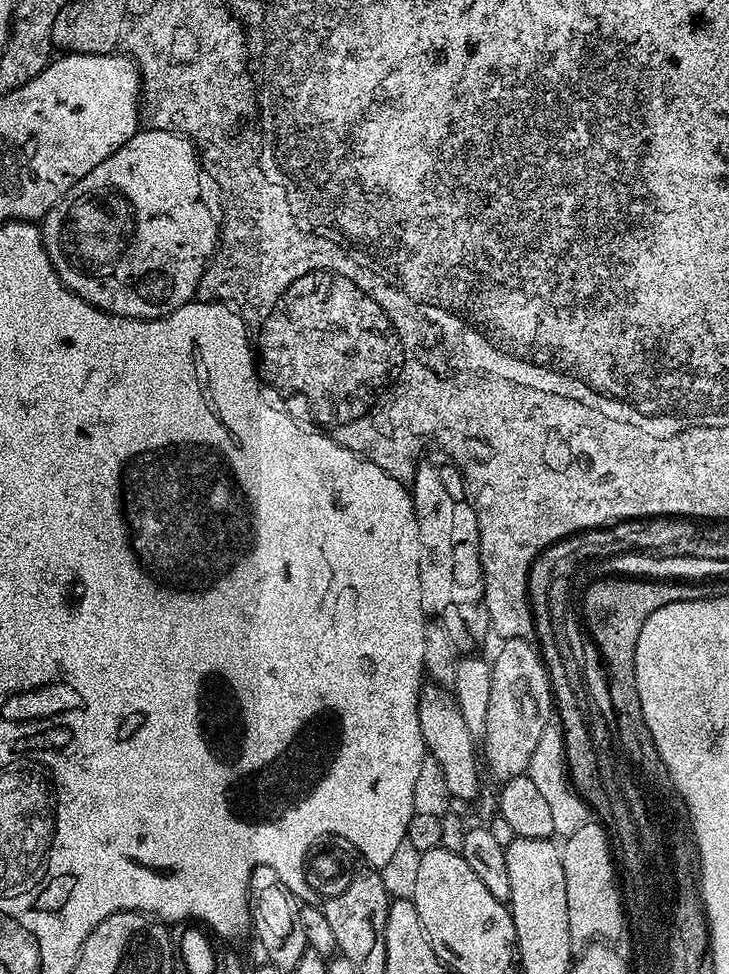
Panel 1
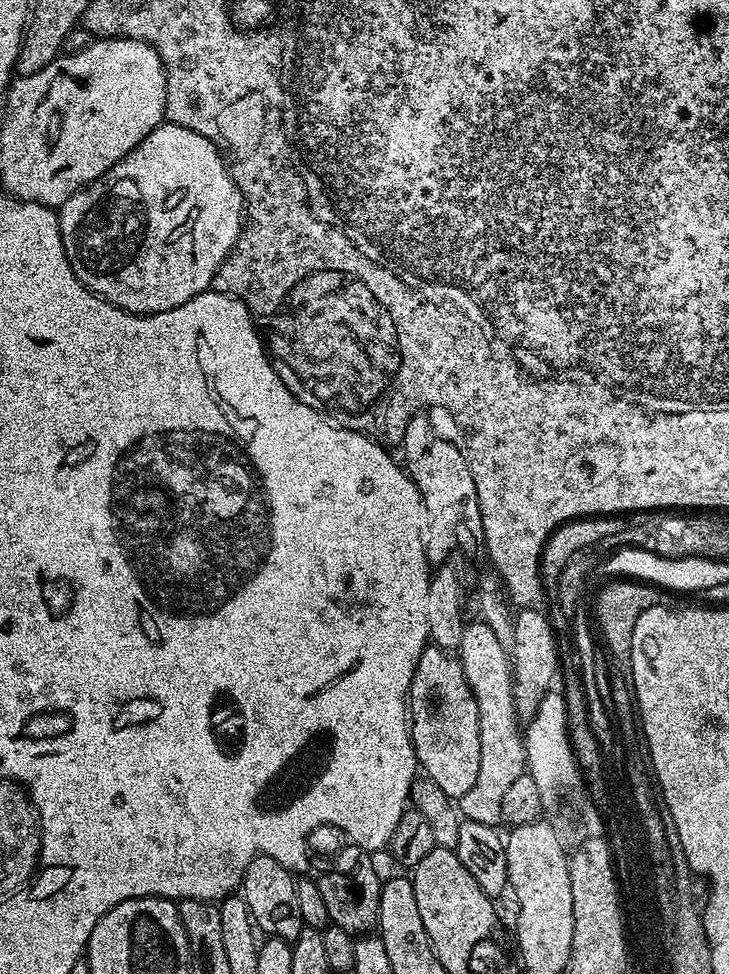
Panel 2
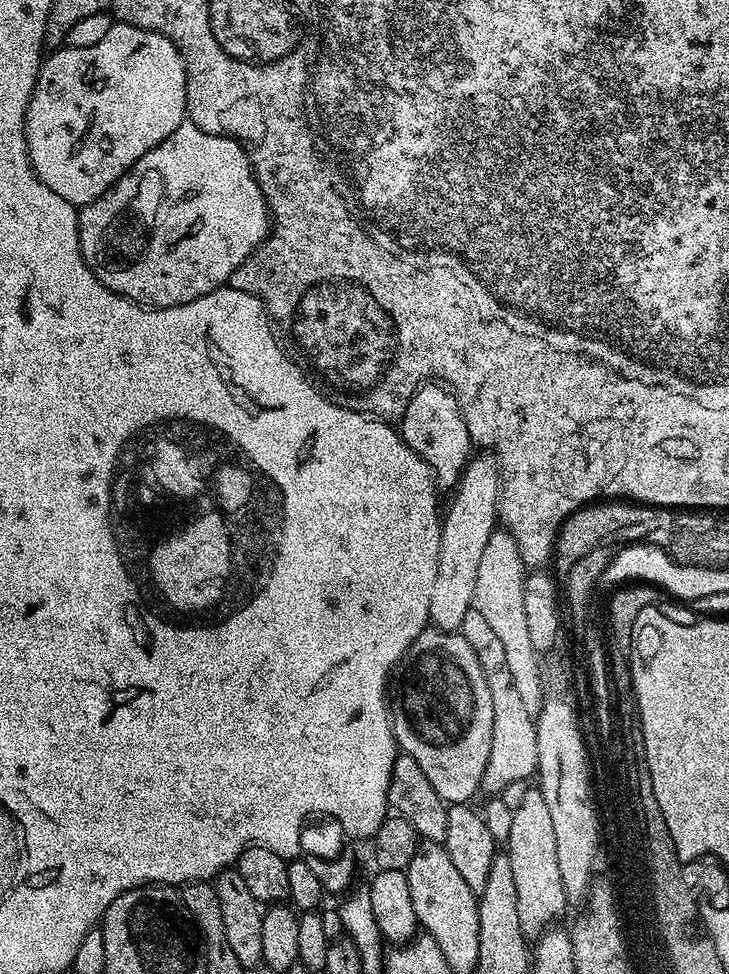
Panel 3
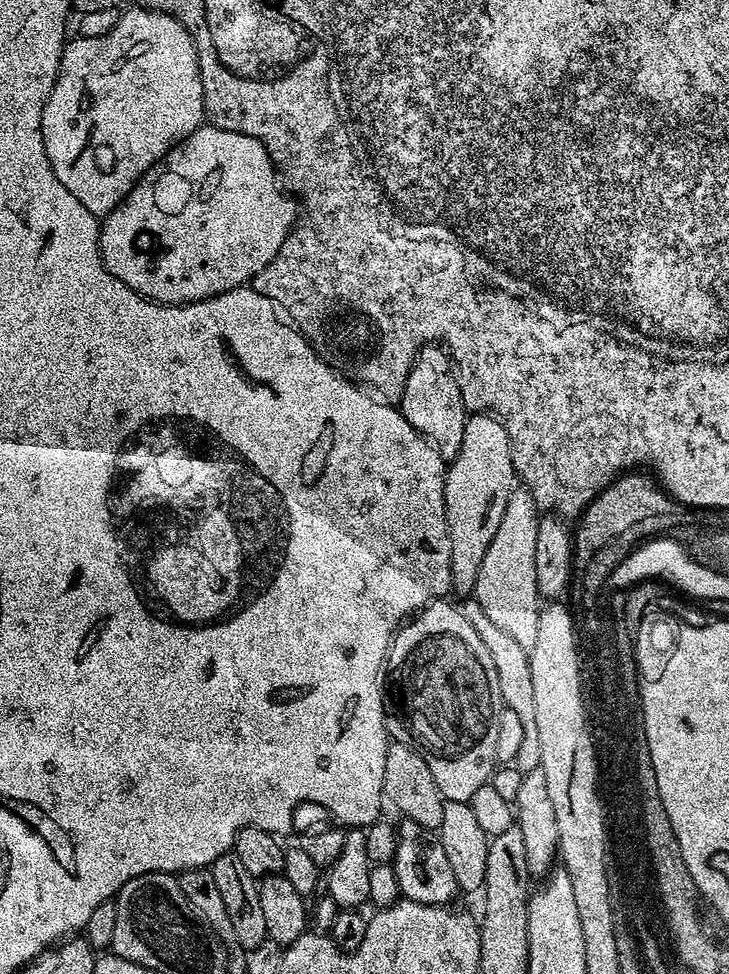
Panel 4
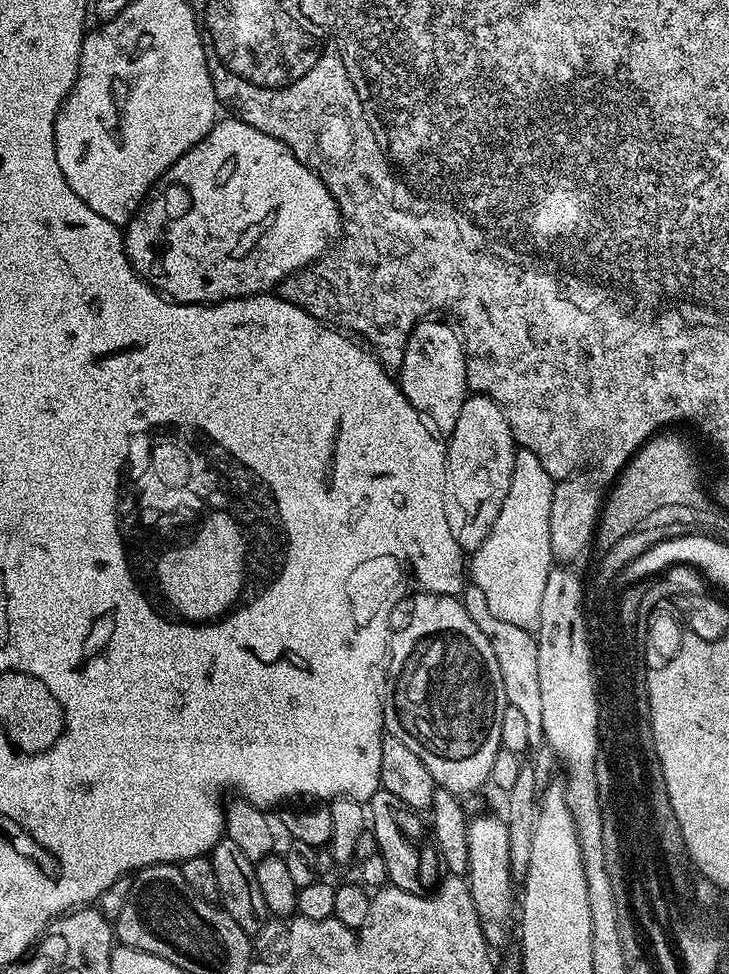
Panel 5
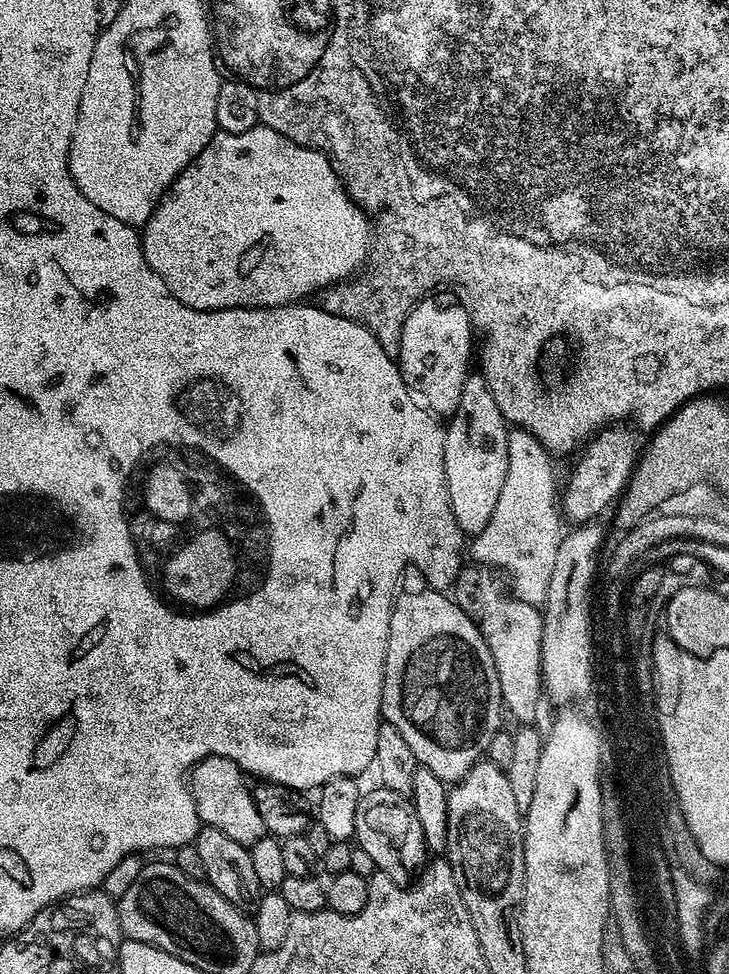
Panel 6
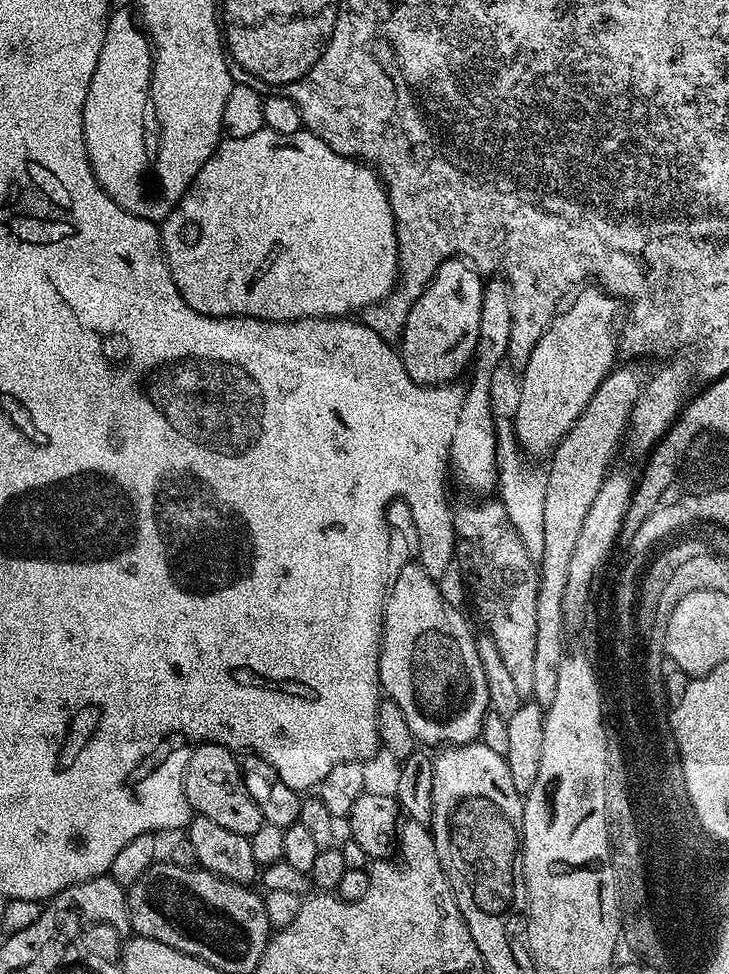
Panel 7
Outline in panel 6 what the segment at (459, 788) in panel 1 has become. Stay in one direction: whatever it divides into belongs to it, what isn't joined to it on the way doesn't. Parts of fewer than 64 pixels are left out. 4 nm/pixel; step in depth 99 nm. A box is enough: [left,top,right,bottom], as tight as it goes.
[380,590,505,782]

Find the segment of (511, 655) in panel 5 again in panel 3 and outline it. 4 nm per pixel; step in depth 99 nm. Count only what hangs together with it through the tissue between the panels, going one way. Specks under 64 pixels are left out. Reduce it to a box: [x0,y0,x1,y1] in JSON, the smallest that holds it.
[458,610,540,798]

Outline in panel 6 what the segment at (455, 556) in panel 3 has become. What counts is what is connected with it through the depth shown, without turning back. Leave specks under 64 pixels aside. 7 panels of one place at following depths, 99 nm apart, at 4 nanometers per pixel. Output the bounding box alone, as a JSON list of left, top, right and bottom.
[444,375,509,534]

